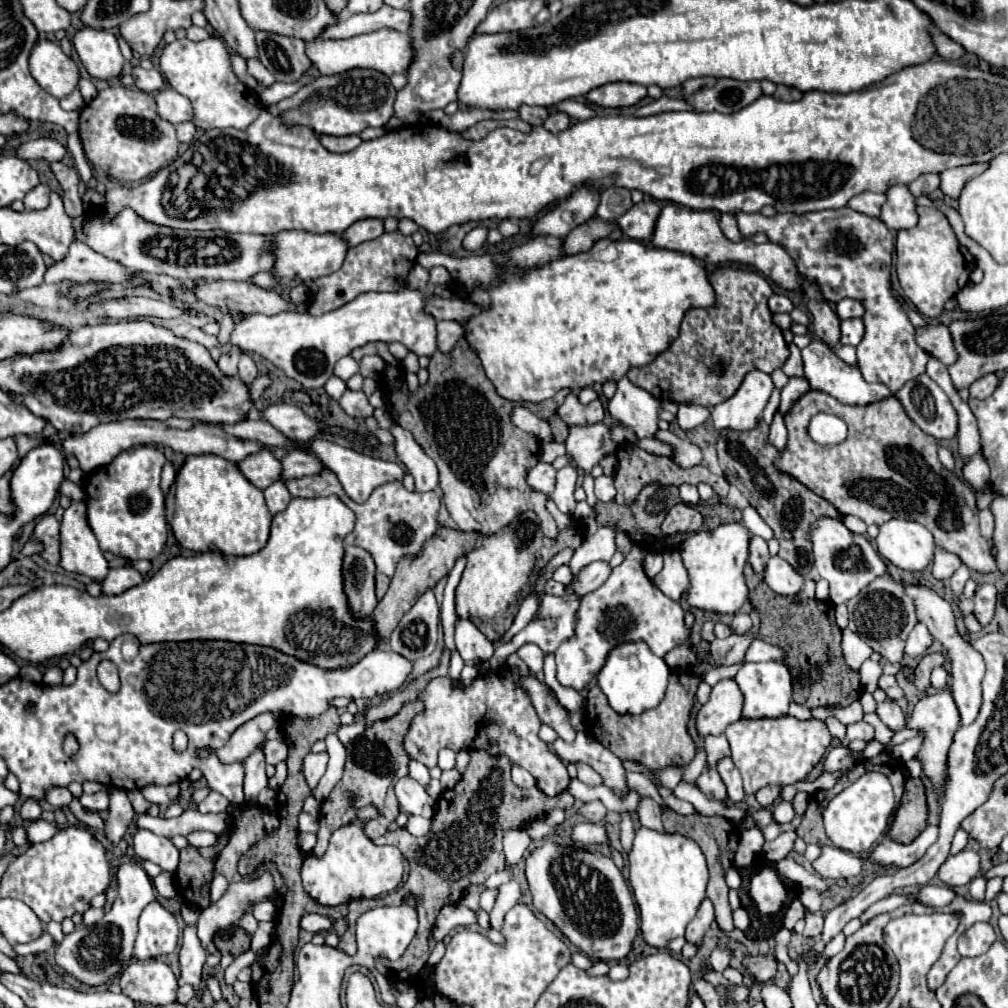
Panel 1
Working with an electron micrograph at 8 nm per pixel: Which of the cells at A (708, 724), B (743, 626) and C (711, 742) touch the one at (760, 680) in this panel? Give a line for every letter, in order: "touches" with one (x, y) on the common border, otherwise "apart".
A: touches (742, 696)
B: apart
C: apart

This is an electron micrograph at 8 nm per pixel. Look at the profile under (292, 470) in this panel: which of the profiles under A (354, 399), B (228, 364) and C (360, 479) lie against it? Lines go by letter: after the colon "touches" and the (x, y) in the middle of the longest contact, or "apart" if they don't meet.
A: apart
B: apart
C: touches (318, 460)

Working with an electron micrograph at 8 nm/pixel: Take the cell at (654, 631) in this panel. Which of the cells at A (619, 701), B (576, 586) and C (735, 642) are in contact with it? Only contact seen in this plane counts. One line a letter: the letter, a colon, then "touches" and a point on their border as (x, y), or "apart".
A: touches (630, 642)
B: touches (599, 586)
C: apart

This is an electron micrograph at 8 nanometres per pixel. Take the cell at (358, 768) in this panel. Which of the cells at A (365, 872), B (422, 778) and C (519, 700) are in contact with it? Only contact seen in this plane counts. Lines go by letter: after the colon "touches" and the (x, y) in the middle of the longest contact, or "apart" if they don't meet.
A: touches (338, 828)
B: touches (408, 767)
C: touches (408, 729)

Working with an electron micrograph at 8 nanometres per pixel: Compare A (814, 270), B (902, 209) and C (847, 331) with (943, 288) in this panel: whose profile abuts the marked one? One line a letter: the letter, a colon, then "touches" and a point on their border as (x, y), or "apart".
A: touches (893, 249)
B: touches (911, 226)
C: apart

